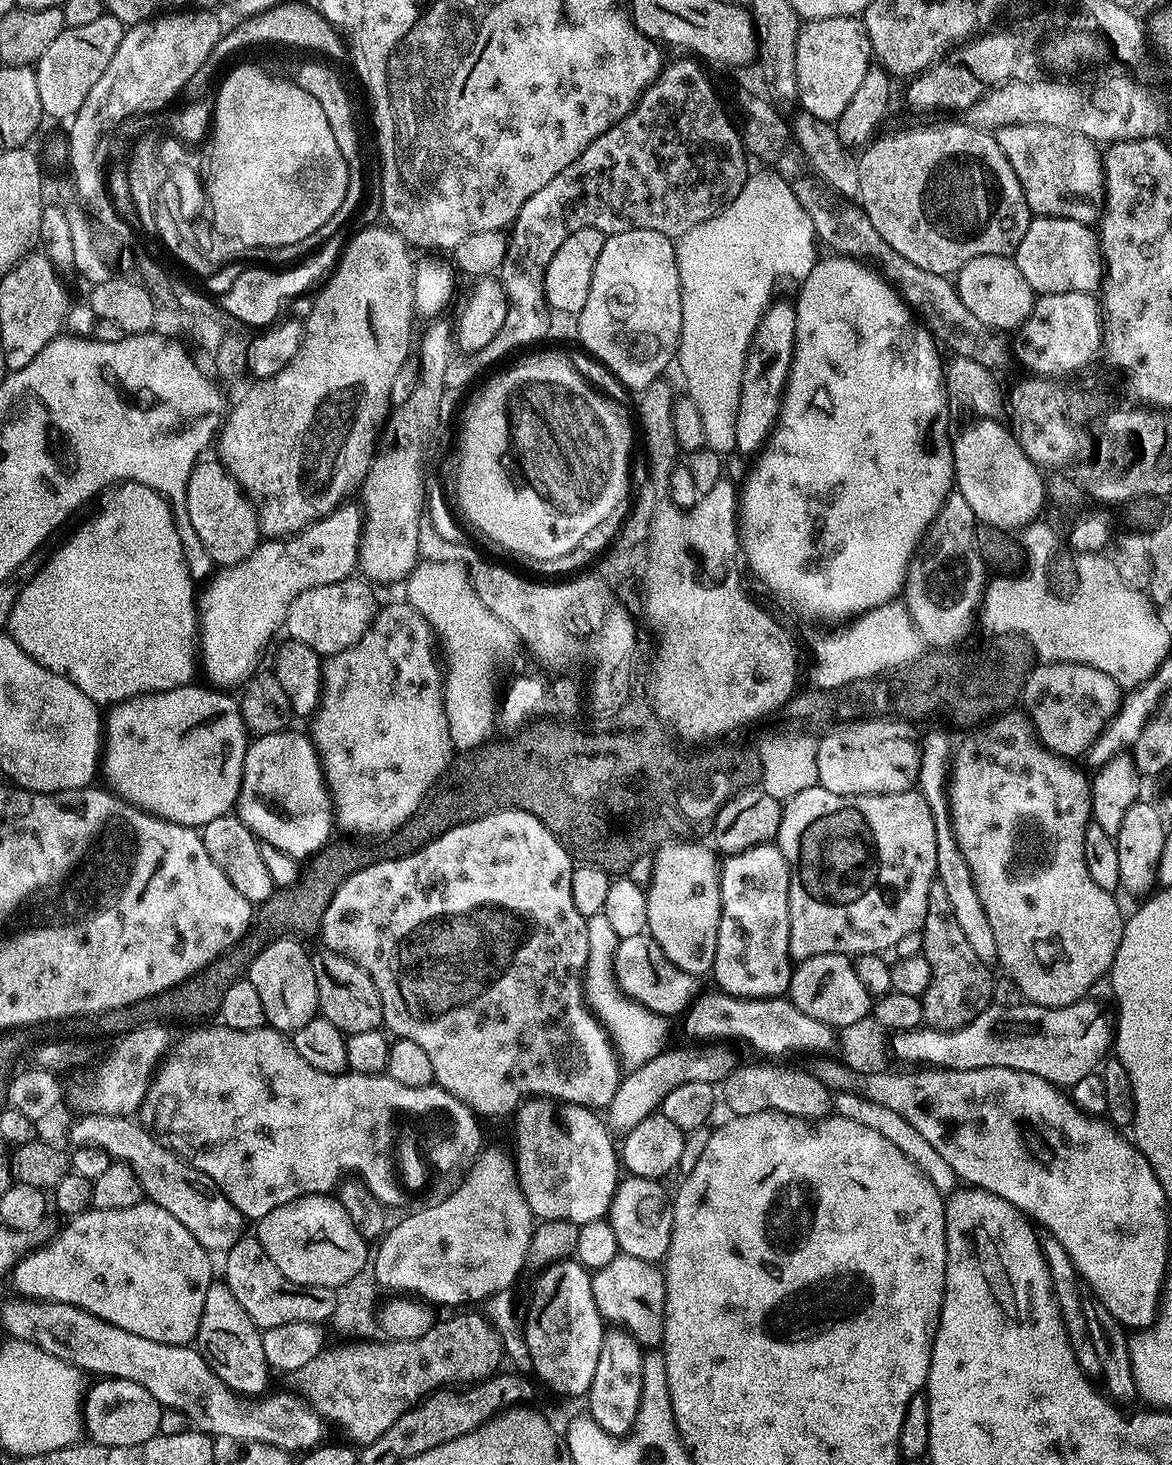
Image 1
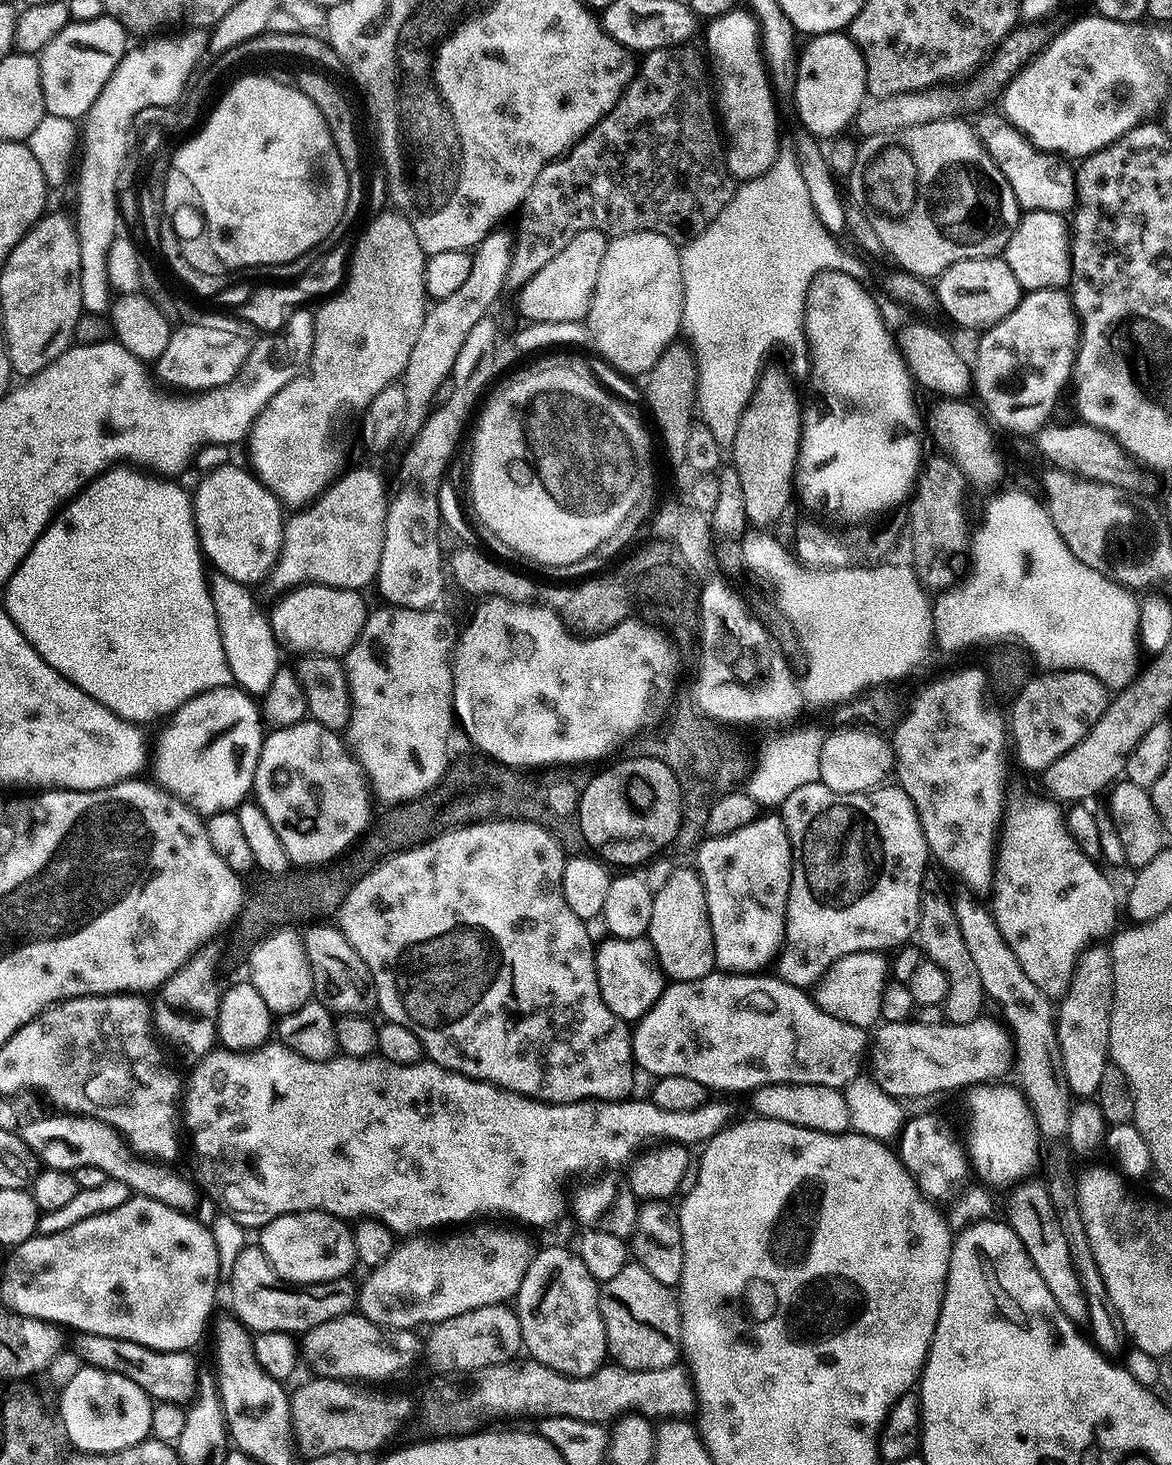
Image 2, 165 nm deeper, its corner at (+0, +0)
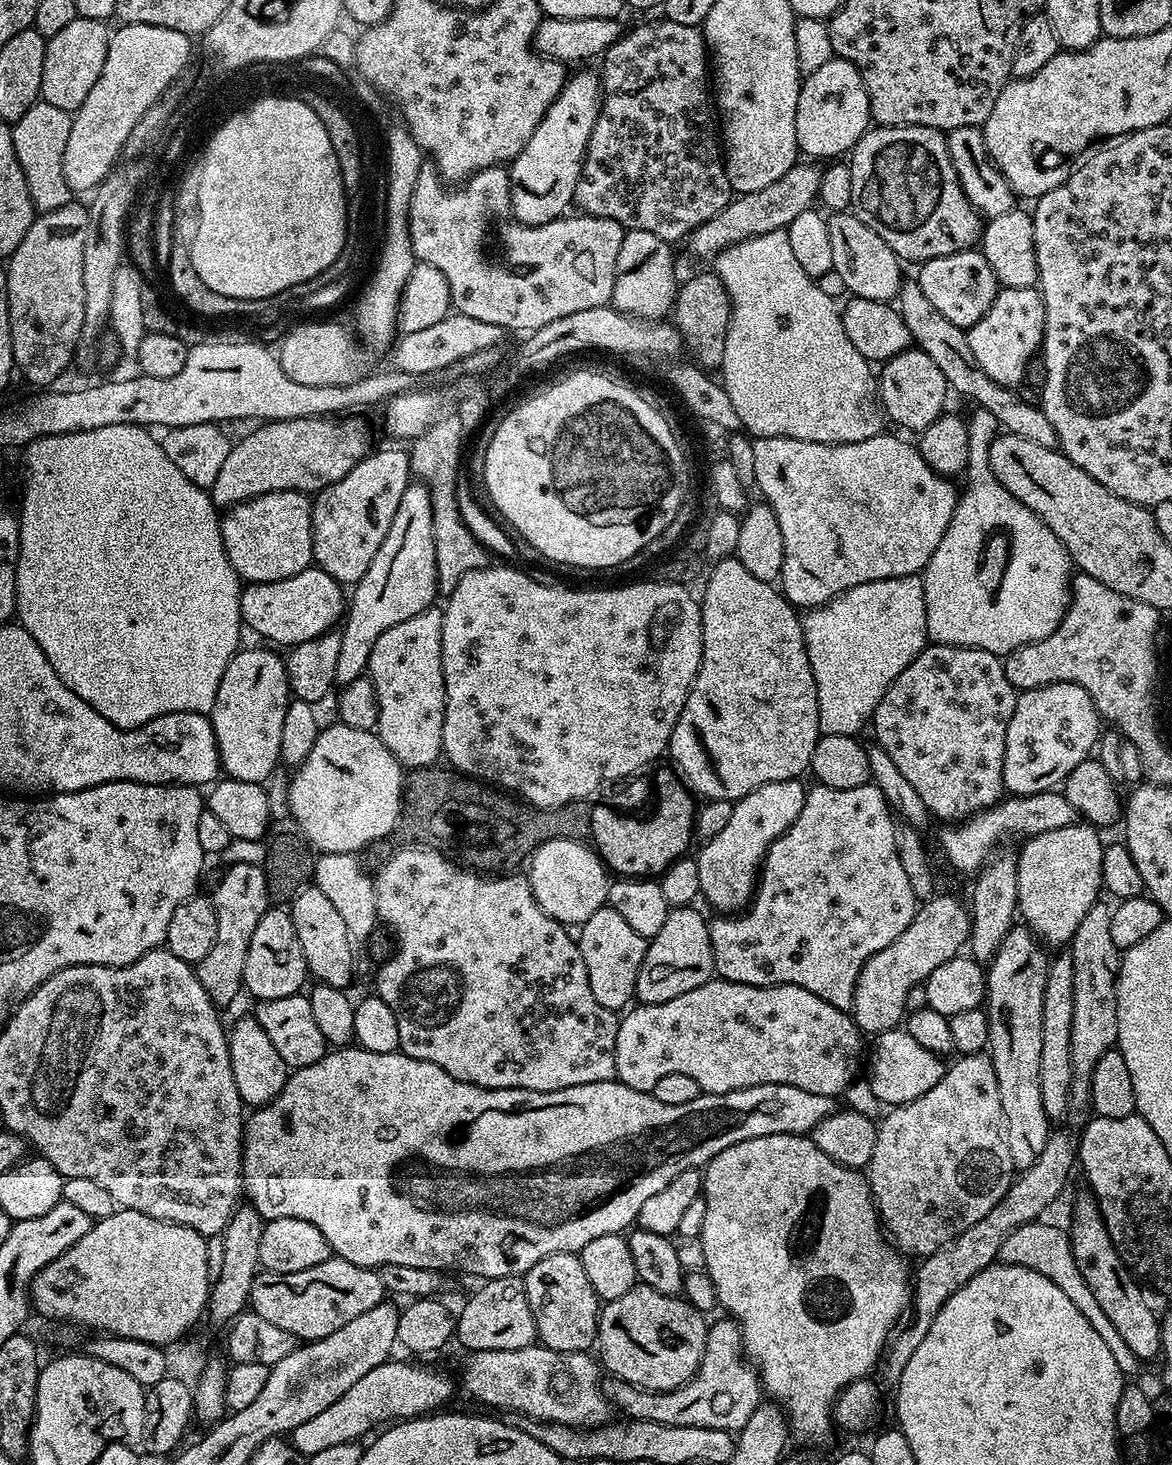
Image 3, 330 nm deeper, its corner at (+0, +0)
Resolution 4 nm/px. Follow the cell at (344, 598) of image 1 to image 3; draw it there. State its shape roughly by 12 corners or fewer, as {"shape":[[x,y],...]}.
{"shape":[[315,566],[249,583],[240,619],[273,645],[333,631],[346,592]]}

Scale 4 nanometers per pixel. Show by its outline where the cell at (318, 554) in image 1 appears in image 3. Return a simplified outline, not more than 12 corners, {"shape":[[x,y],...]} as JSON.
{"shape":[[369,451],[312,506],[312,559],[341,586],[370,570],[413,479]]}

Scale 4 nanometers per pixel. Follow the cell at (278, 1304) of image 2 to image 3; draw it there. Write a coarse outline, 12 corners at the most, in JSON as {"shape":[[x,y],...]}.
{"shape":[[333,1255],[257,1272],[258,1318],[311,1342],[385,1300],[377,1269]]}

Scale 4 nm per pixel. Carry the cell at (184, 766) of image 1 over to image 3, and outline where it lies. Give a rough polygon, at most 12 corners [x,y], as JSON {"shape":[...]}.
{"shape":[[244,646],[210,713],[223,775],[281,763],[285,657]]}

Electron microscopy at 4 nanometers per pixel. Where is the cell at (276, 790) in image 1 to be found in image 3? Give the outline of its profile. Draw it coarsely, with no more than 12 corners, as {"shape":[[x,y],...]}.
{"shape":[[321,727],[288,784],[317,853],[397,827],[405,769],[375,731]]}

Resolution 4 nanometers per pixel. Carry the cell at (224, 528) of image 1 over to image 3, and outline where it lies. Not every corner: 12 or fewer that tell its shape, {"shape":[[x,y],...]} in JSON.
{"shape":[[303,492],[244,500],[220,522],[241,581],[313,567]]}

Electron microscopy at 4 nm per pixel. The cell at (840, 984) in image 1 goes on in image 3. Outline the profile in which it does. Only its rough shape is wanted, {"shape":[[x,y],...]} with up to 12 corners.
{"shape":[[933,895],[864,962],[850,1015],[899,1029],[910,990],[969,943],[972,917]]}

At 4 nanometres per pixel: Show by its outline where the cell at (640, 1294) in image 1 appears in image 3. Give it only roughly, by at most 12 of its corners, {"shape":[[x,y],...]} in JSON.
{"shape":[[637,1282],[596,1322],[605,1373],[669,1392],[709,1321]]}

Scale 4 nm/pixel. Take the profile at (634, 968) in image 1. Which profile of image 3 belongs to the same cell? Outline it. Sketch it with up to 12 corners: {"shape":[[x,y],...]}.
{"shape":[[594,910],[578,943],[607,1008],[636,995],[648,940],[618,910]]}

